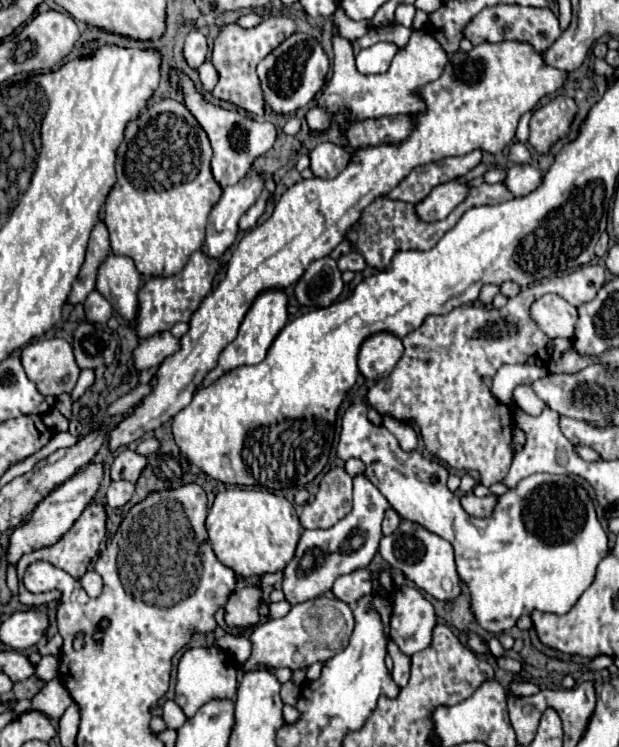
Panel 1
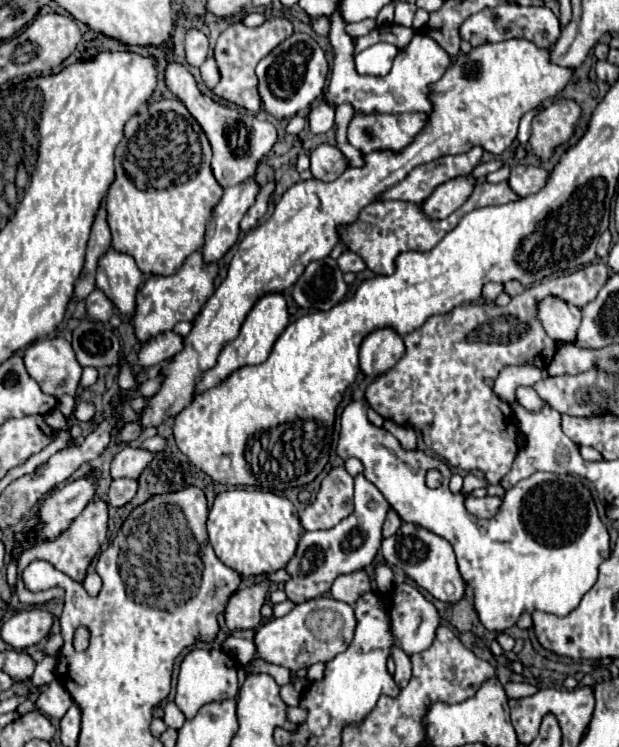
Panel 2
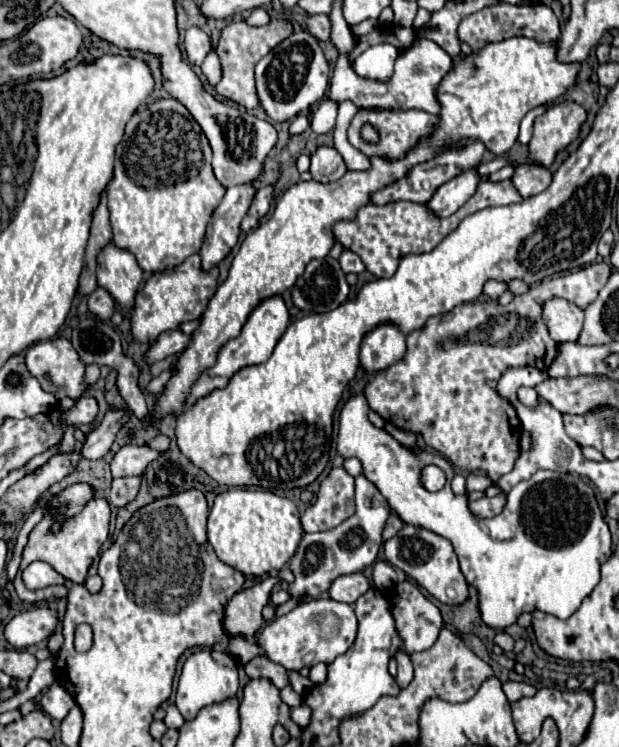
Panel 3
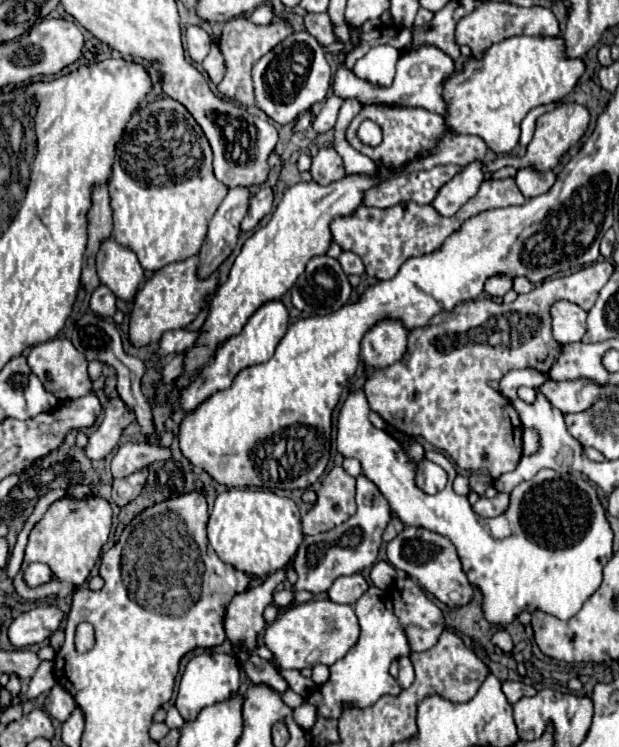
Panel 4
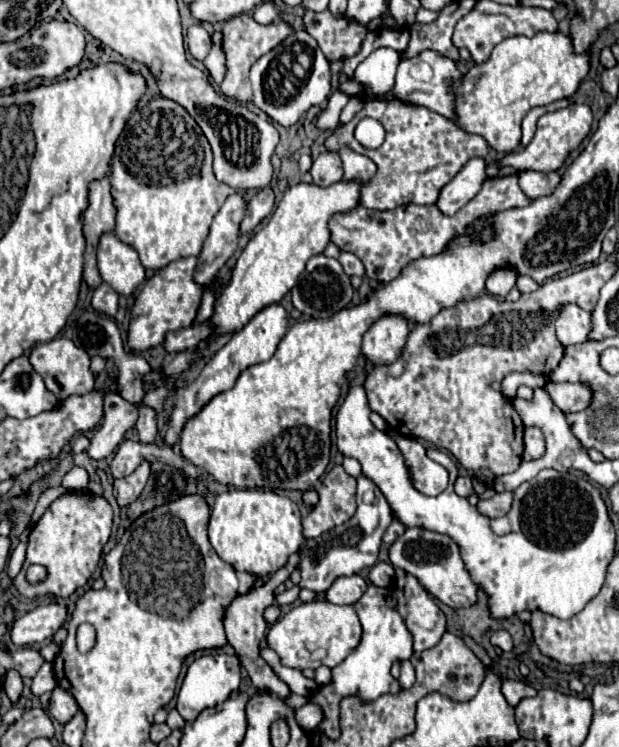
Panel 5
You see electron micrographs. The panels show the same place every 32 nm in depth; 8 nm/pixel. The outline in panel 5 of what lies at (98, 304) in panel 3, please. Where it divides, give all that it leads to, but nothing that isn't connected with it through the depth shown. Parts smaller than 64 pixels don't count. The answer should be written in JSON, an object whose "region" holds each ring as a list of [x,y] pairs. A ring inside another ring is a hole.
{"region":[[[100,284],[92,294],[92,308],[104,316],[114,318],[118,310],[118,294],[108,284]]]}

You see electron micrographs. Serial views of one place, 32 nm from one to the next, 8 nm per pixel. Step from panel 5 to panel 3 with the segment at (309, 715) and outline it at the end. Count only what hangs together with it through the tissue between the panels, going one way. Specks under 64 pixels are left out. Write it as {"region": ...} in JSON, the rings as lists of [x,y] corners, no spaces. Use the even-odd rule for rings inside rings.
{"region":[[[298,706],[290,710],[290,718],[298,724],[298,726],[308,726],[310,722],[310,708],[308,706]]]}

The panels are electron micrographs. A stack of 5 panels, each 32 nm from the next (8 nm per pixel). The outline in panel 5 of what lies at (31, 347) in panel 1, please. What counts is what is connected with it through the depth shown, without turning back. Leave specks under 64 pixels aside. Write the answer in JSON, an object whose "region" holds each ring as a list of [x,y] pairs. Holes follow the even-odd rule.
{"region":[[[54,338],[50,342],[36,344],[36,348],[32,348],[28,358],[30,358],[32,368],[36,368],[36,372],[42,376],[46,388],[58,400],[66,400],[68,396],[82,396],[82,394],[92,392],[92,388],[94,388],[94,376],[90,372],[88,354],[84,350],[76,348],[72,344],[72,340],[68,340],[68,338]]]}

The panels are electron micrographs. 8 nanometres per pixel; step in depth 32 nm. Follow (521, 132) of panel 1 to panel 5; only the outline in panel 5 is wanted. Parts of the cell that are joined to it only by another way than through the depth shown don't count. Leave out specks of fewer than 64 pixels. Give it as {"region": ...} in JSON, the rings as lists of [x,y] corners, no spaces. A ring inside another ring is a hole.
{"region":[[[558,100],[558,102],[552,102],[552,104],[548,104],[548,106],[532,108],[532,110],[524,116],[524,120],[522,120],[522,146],[528,146],[528,142],[532,140],[534,130],[536,130],[536,122],[538,122],[538,118],[540,118],[542,114],[554,112],[554,110],[558,110],[558,108],[566,108],[568,104],[570,104],[568,100]]]}

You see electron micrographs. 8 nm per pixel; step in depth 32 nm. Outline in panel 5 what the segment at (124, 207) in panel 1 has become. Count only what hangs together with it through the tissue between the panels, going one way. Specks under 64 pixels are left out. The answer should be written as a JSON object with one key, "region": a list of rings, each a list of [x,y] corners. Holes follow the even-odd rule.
{"region":[[[168,98],[150,100],[144,108],[138,108],[128,118],[124,132],[116,142],[110,184],[116,208],[114,234],[138,252],[146,270],[160,270],[174,260],[198,256],[214,214],[220,210],[232,190],[214,178],[212,150],[196,120],[178,102]]]}

